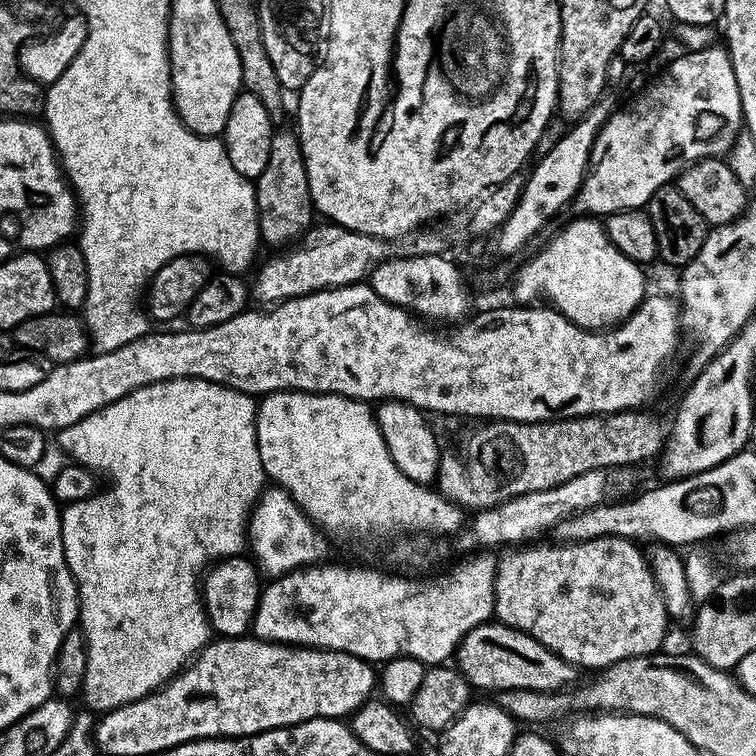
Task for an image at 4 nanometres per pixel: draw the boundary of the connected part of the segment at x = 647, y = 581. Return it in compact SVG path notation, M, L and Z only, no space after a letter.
M603 536L602 538L594 538L590 542L578 542L577 544L565 544L563 542L551 542L552 544L542 544L544 542L536 542L531 546L520 546L509 556L500 556L496 566L496 611L495 619L499 623L522 630L526 634L530 634L538 642L542 642L542 646L546 646L554 654L558 654L562 658L566 658L566 662L575 664L581 670L599 670L609 668L614 662L622 662L626 658L634 658L635 656L650 656L661 651L660 648L664 644L664 635L668 632L668 624L670 625L670 617L662 594L658 590L658 586L654 582L654 574L648 569L648 561L645 553L640 552L635 543L631 540L623 540L621 536Z

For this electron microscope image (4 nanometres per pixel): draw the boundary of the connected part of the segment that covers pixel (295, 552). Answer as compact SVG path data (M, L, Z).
M279 486L265 487L264 493L260 495L259 502L252 509L248 538L250 552L251 548L253 552L251 555L259 571L268 578L284 576L296 568L318 564L329 559L329 537L296 505L287 490Z

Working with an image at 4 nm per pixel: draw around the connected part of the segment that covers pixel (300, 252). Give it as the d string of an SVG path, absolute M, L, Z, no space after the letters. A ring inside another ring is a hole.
M320 222L308 229L295 244L283 249L260 268L256 281L251 281L250 292L261 300L261 305L275 306L306 294L321 292L327 288L341 288L347 284L359 284L371 277L374 269L383 260L393 256L439 256L444 249L444 232L436 226L422 226L395 240L383 240L367 236L341 224ZM324 223L324 224L320 224ZM320 224L320 225L319 225Z

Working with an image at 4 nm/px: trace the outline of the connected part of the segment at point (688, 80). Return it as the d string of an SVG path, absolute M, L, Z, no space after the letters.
M716 47L685 51L685 56L670 61L668 69L653 84L646 85L621 112L613 111L609 115L596 135L588 172L574 201L574 208L580 211L577 213L603 218L612 212L643 209L656 191L673 183L691 164L731 153L736 137L741 135L744 115L728 49Z

